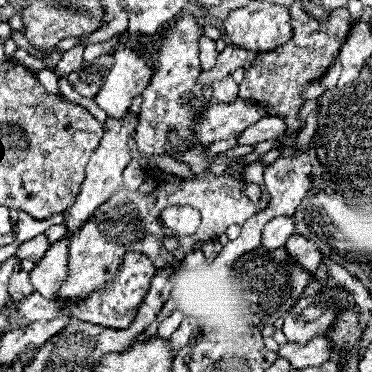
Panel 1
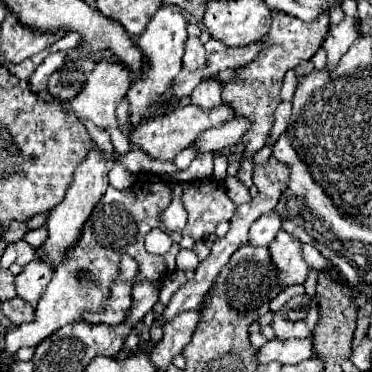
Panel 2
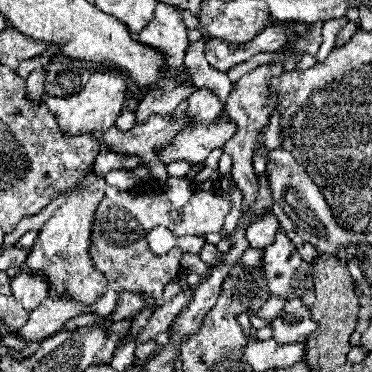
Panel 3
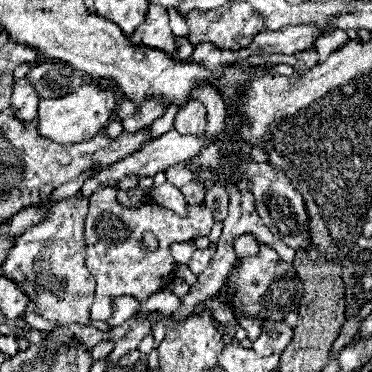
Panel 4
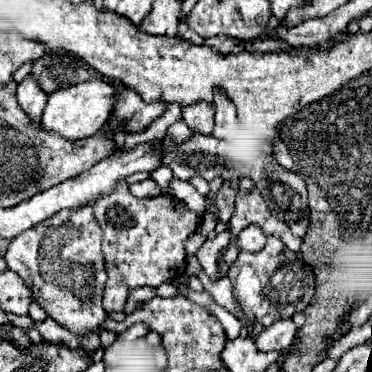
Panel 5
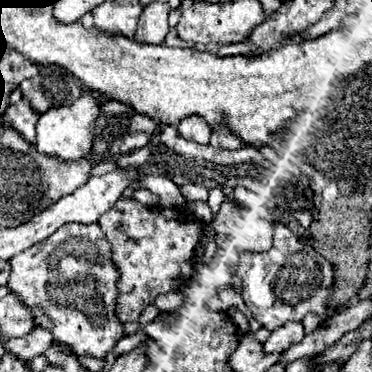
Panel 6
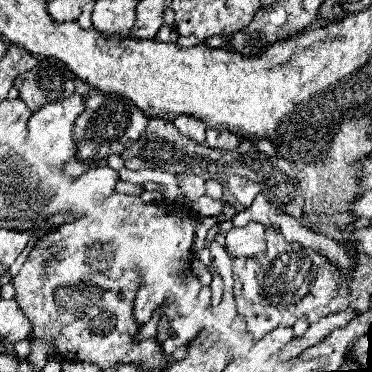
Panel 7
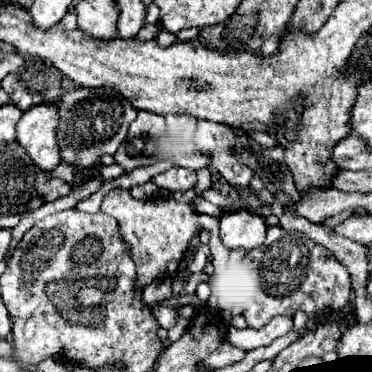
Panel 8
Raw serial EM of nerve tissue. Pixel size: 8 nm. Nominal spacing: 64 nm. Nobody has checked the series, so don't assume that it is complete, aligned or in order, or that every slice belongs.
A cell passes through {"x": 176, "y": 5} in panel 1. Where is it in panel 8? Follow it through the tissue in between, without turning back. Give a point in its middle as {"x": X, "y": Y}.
{"x": 97, "y": 15}

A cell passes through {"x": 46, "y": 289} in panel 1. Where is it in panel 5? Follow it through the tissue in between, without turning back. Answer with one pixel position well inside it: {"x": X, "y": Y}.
{"x": 13, "y": 298}

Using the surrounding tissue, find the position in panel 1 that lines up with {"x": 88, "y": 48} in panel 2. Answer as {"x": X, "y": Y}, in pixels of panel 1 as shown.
{"x": 106, "y": 46}

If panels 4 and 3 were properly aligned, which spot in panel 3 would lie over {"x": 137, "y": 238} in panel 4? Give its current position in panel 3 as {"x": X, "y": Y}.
{"x": 150, "y": 234}

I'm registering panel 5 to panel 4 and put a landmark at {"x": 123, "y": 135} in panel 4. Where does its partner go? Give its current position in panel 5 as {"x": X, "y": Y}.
{"x": 132, "y": 125}

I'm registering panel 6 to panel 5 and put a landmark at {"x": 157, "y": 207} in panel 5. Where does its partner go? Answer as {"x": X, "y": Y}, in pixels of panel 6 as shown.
{"x": 158, "y": 216}

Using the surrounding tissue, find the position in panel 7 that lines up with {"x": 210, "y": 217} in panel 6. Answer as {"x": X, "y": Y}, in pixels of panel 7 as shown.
{"x": 207, "y": 209}

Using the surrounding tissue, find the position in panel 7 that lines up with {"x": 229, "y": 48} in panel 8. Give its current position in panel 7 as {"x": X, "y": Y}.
{"x": 242, "y": 59}

